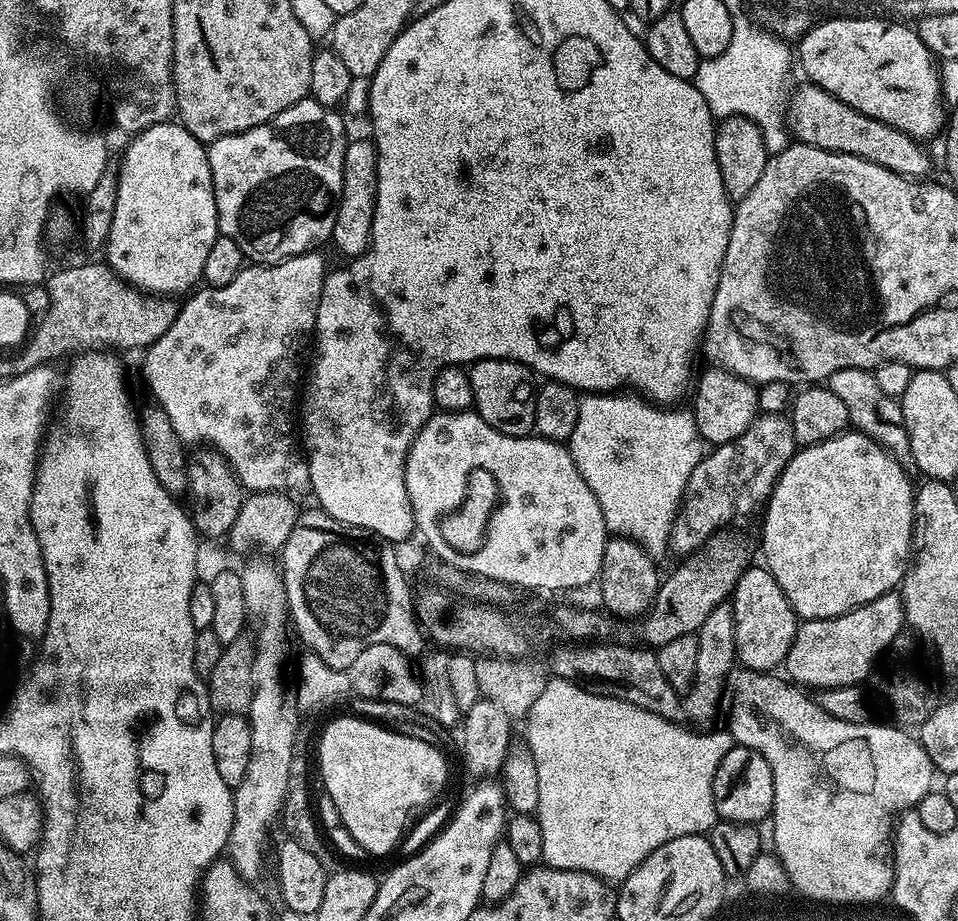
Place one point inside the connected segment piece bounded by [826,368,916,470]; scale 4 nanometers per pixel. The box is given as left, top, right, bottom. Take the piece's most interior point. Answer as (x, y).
(872, 412)

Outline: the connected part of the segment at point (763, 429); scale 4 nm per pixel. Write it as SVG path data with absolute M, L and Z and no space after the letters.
M763 414L757 415L746 434L734 438L734 442L715 445L698 466L694 466L694 474L690 474L690 482L686 482L680 508L670 526L667 551L682 556L678 558L691 557L727 524L744 520L756 511L757 515L767 505L772 488L797 451L791 423L784 418L769 418Z

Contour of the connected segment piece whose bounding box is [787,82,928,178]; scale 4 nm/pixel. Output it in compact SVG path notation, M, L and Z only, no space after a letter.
M811 82L797 87L790 102L787 119L790 132L801 144L812 144L831 152L854 154L882 166L899 176L924 178L928 172L928 156L917 137L906 134L881 120L870 118L834 98L826 90Z

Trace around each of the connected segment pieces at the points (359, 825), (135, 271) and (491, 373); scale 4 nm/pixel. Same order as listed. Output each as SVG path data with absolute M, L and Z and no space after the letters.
M344 716L341 720L332 720L324 728L324 733L320 736L320 780L324 783L323 791L332 799L346 830L354 834L354 842L364 848L365 853L371 856L384 856L392 847L394 849L401 843L406 829L409 827L408 815L415 808L431 805L437 799L436 795L444 788L444 783L448 780L448 764L444 761L444 756L428 740L419 740L416 736L407 736L404 732L391 732L388 728L383 728L380 724L371 724L368 720L359 720L356 716Z
M179 122L150 126L129 140L132 141L124 152L124 161L118 167L116 205L106 245L106 263L121 280L141 293L159 294L164 298L172 298L175 292L191 293L201 283L206 257L218 235L207 147Z
M478 360L471 365L468 372L470 386L474 390L474 411L494 430L511 436L527 436L534 429L534 402L536 401L537 385L532 384L534 373L532 369L516 360Z

